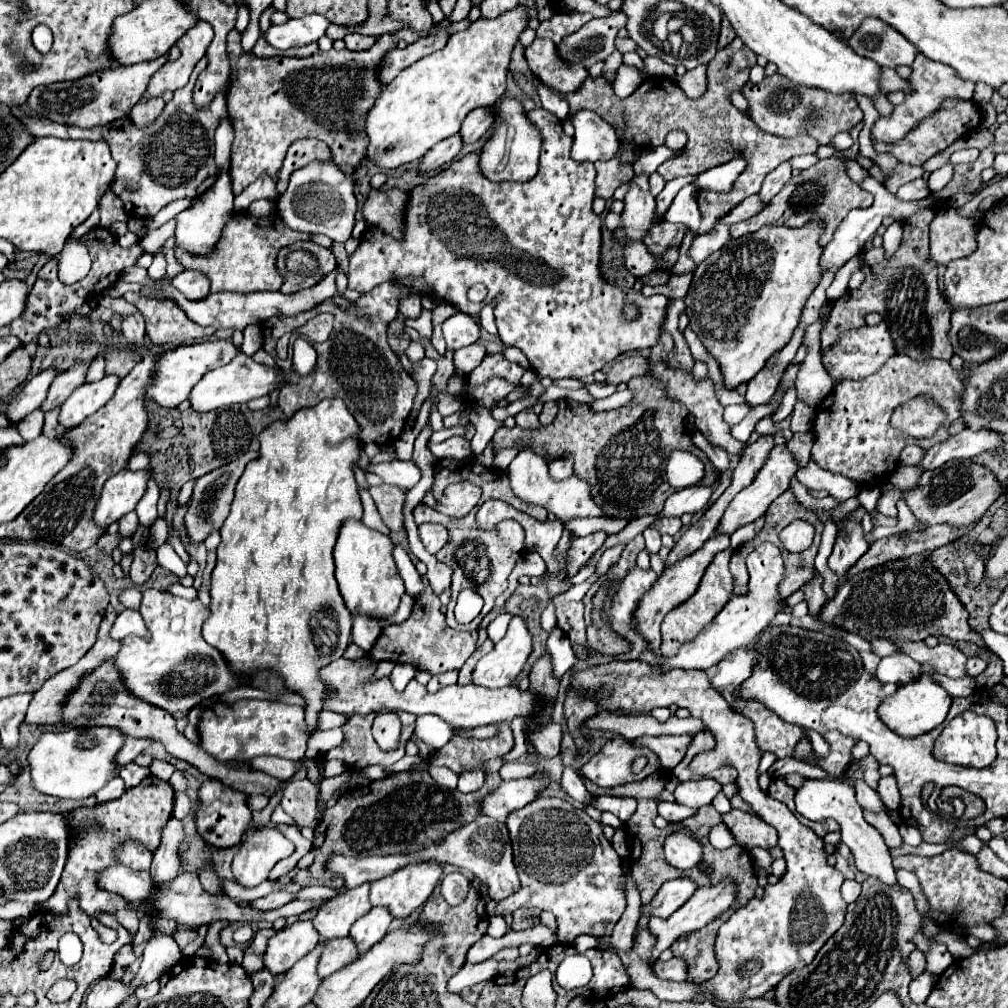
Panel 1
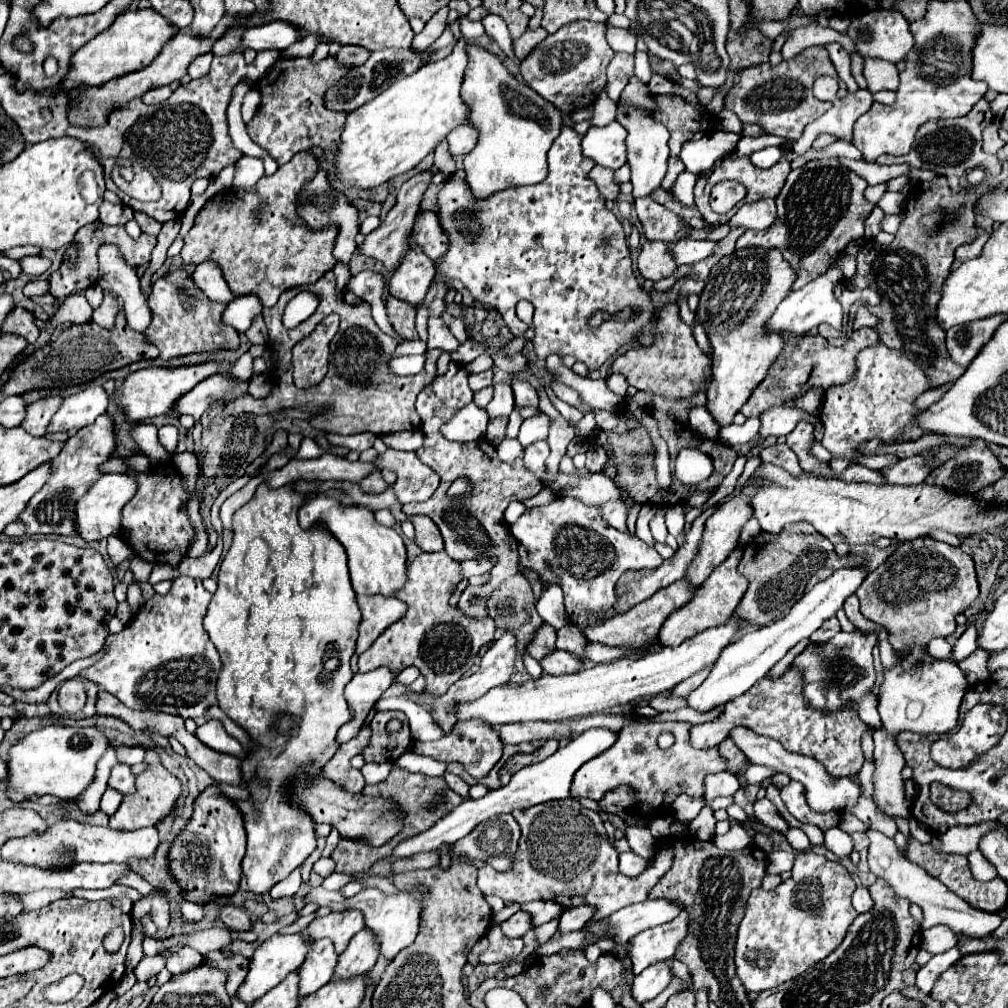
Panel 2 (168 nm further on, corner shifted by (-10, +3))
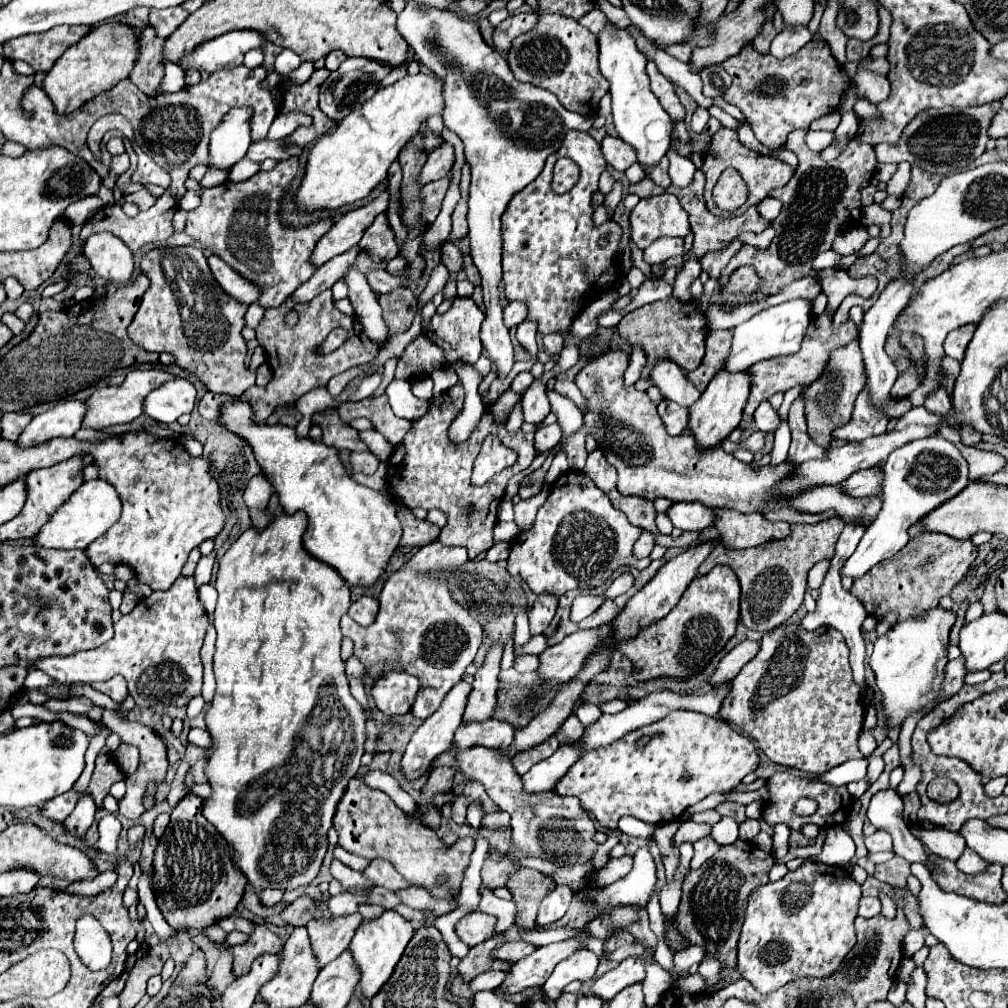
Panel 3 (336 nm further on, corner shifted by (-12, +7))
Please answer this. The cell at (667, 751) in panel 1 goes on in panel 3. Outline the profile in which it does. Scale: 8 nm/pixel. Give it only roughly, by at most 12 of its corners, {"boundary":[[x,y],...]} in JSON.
{"boundary":[[766,632],[720,716],[772,762],[862,758],[844,636]]}

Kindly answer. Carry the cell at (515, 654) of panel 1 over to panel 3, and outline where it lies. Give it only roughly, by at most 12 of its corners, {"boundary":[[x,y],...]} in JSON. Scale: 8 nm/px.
{"boundary":[[464,680],[412,734],[400,770],[416,780],[448,750],[462,722]]}

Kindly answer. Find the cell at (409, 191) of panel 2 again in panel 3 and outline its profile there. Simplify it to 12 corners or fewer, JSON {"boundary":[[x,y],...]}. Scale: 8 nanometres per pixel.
{"boundary":[[360,248],[332,258],[290,296],[310,302],[332,288],[354,264]]}

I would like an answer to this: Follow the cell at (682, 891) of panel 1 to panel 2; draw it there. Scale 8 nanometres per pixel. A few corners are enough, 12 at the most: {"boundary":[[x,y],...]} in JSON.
{"boundary":[[666,898],[626,906],[584,930],[626,944],[672,922],[682,906]]}

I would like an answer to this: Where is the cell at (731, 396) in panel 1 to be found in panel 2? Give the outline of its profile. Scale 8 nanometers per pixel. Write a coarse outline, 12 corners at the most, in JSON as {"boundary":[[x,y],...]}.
{"boundary":[[858,328],[844,346],[790,342],[742,406],[760,416],[806,390],[844,384],[856,356],[880,344]]}

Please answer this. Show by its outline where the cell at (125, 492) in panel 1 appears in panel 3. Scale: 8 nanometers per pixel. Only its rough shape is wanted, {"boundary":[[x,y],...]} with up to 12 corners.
{"boundary":[[88,480],[32,540],[84,550],[120,518],[112,484]]}

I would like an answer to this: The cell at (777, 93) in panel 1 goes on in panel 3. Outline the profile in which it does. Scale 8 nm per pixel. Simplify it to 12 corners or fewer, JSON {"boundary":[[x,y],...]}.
{"boundary":[[816,40],[782,60],[746,44],[724,100],[766,148],[836,112],[850,76]]}

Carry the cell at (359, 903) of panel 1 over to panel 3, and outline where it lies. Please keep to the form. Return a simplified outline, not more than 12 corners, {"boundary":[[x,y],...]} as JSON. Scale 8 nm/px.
{"boundary":[[362,916],[306,924],[318,968],[348,948]]}

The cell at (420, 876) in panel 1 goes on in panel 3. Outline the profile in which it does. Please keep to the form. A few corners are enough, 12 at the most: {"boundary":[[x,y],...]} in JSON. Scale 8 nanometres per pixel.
{"boundary":[[392,910],[364,920],[350,942],[360,982],[372,1000],[412,936]]}

